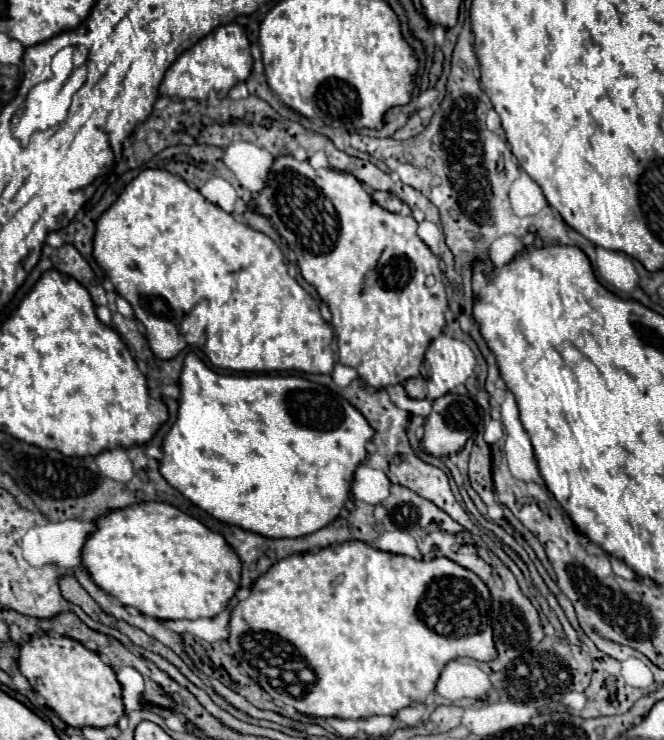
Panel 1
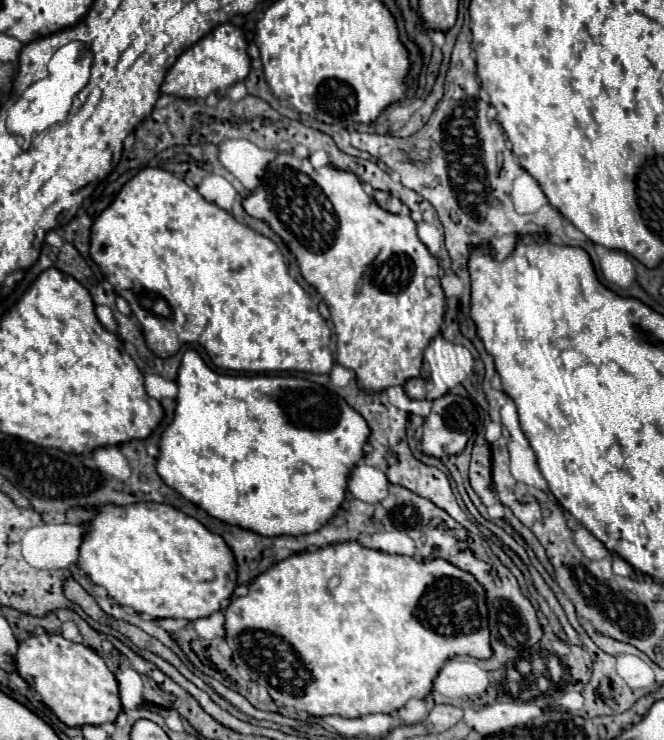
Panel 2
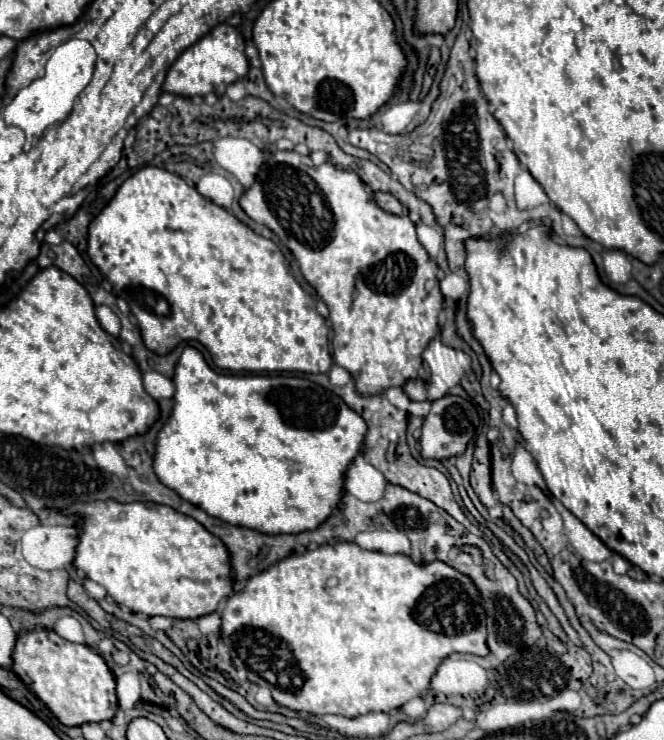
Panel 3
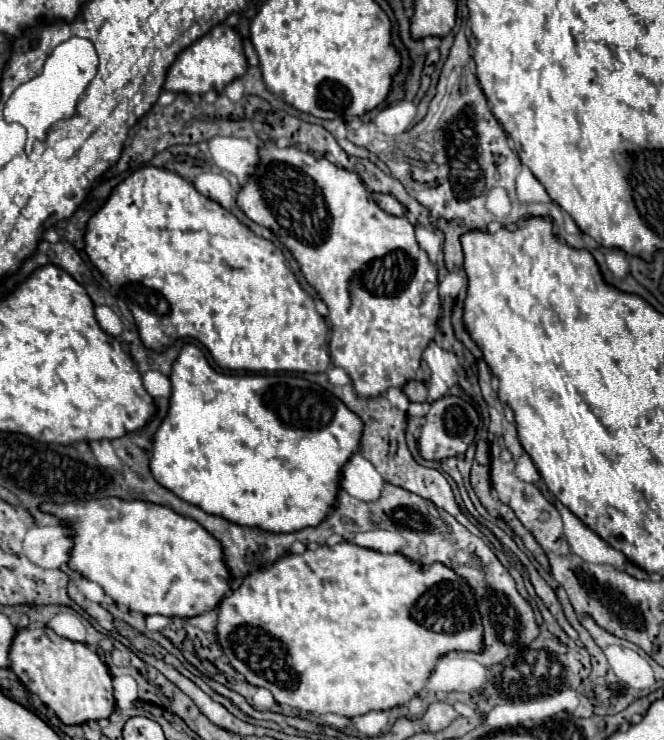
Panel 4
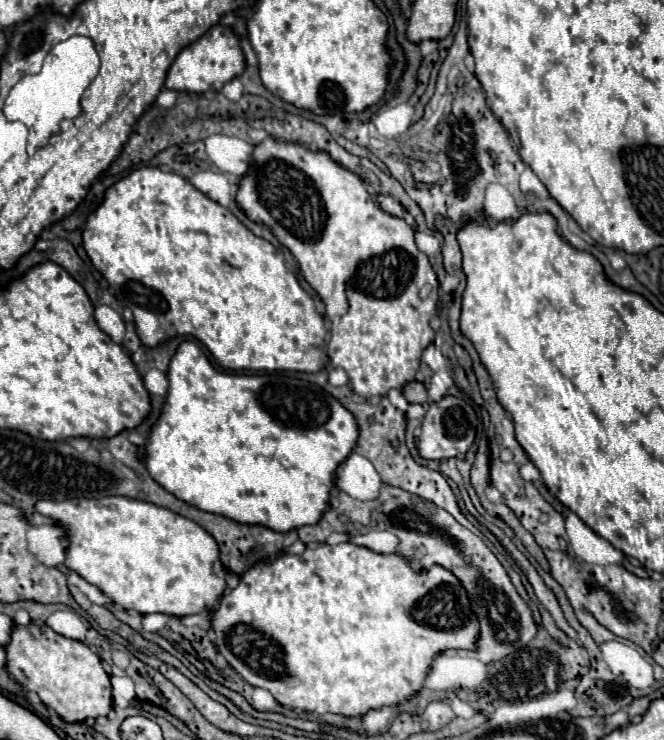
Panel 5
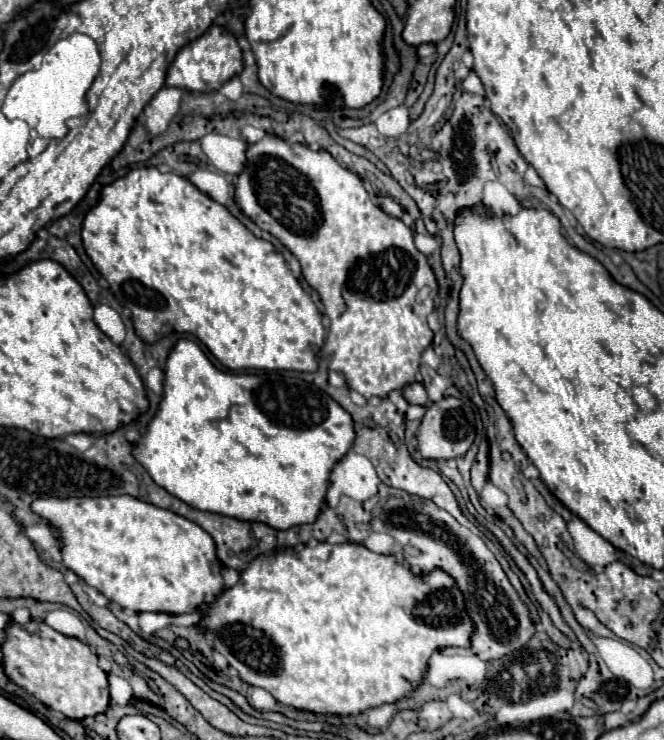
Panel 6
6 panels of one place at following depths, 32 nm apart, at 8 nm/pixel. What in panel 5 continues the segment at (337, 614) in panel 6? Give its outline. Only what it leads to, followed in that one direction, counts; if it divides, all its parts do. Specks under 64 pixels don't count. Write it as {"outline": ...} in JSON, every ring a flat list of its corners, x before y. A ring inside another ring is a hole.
{"outline":[[344,542,336,546,320,544,314,550,306,548,302,554,284,552,284,556,278,556,276,560,272,560,272,564,256,564,256,568,250,568,248,572,244,572,236,590,226,592,220,598,220,602,214,606,212,630,214,630,214,642,220,654,230,662,230,666,248,684,266,688,282,706,298,708,298,710,314,712,314,714,334,712,342,716,364,716,368,710,396,706,396,704,410,700,424,686,424,680,438,654,452,650,452,648,476,650,476,644,480,638,480,622,476,614,472,612,472,602,468,598,468,592,450,570,436,564,430,570,420,572,420,570,414,570,408,564,408,560,404,560,398,554,378,554,364,546,356,546,352,542]]}

